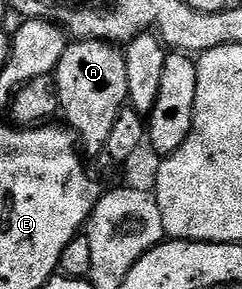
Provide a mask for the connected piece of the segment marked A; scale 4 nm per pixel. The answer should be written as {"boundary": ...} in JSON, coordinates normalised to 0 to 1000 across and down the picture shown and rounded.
{"boundary":[[[310,138],[281,149],[269,187],[252,187],[252,215],[227,232],[219,260],[244,315],[256,412],[281,415],[273,426],[289,453],[322,474],[339,509],[343,498],[360,509],[355,536],[376,536],[376,547],[405,543],[413,519],[434,505],[434,478],[450,478],[450,450],[467,450],[467,422],[483,422],[483,394],[529,356],[533,284],[517,273],[512,183],[438,138]]]}

